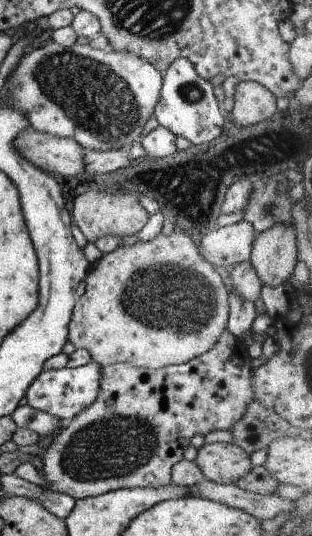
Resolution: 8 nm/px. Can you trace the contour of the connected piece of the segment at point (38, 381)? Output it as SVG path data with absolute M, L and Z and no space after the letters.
M94 361L85 363L79 367L63 367L40 371L36 378L26 389L24 398L28 406L33 409L51 414L63 423L67 423L72 417L81 413L96 398L101 377L101 365Z

